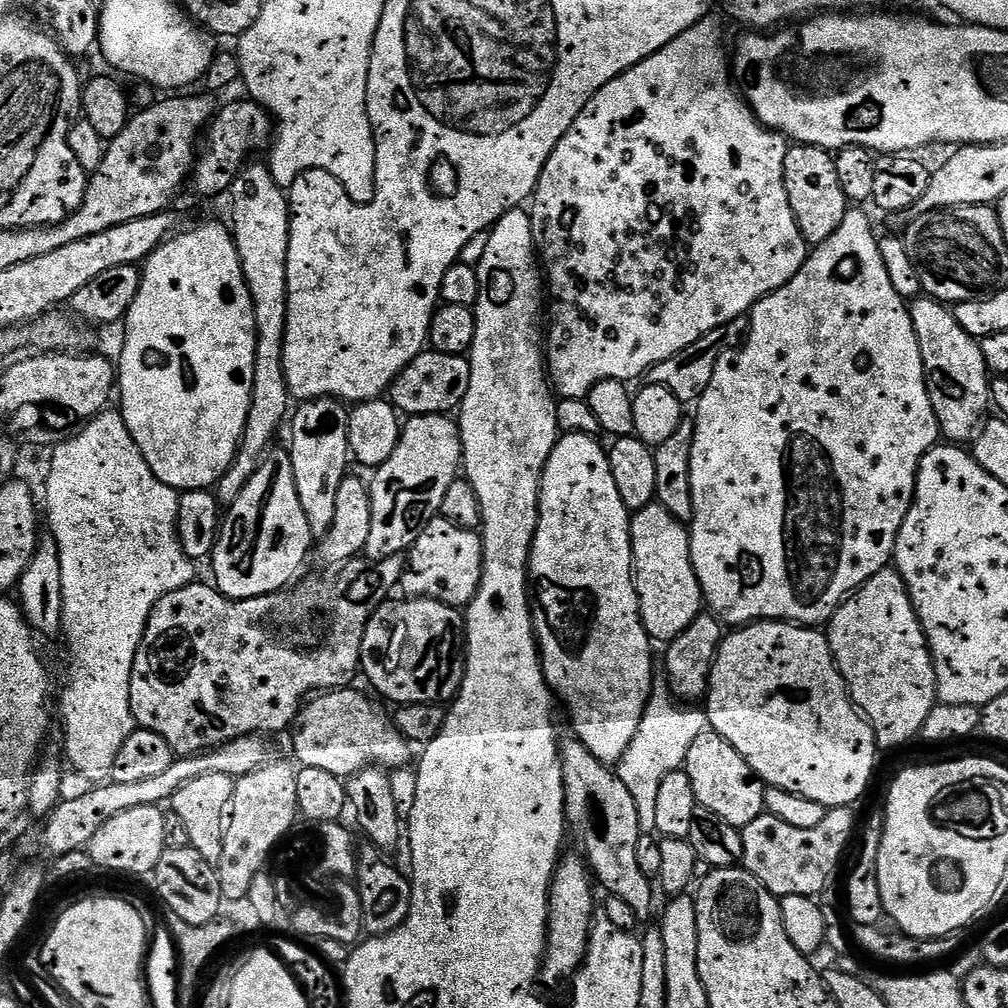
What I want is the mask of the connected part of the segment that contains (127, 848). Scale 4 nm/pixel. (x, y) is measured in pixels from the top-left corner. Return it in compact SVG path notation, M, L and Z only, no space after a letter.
M134 806L134 810L122 810L122 814L114 814L94 834L94 838L87 846L87 854L93 860L95 867L109 868L112 872L129 872L132 876L144 876L155 873L158 858L162 858L166 841L168 839L169 825L164 822L164 816L160 813L161 809L157 806Z

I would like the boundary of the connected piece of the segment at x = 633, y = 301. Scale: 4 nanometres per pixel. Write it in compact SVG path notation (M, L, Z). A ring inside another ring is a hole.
M712 14L705 15L704 19L699 20L693 28L686 30L681 36L674 38L666 46L662 46L662 50L650 54L644 60L639 60L634 67L627 68L621 76L606 82L606 86L602 86L602 90L598 90L598 94L594 94L594 98L590 98L590 102L586 102L582 114L578 114L578 118L574 118L570 130L566 130L566 134L558 142L558 146L554 146L554 150L538 178L536 191L530 197L530 205L532 204L532 208L530 207L532 243L536 246L538 260L542 265L542 276L546 281L546 296L552 299L552 317L546 320L546 368L550 373L551 387L554 389L557 397L565 400L584 400L591 388L603 380L633 382L632 380L638 379L639 376L641 379L656 364L666 362L666 358L674 358L674 354L686 350L686 346L698 342L698 338L710 334L710 330L714 330L731 320L741 319L745 314L751 313L752 308L760 299L766 294L786 286L786 282L790 282L790 278L794 278L794 274L798 274L800 267L808 261L810 245L800 232L800 227L792 213L792 207L788 201L786 186L784 185L784 159L790 147L789 141L781 136L780 133L765 128L753 116L752 109L748 107L741 97L739 100L730 89L719 88L720 71L724 68L724 52L720 49L720 39L723 36L723 26L712 17Z

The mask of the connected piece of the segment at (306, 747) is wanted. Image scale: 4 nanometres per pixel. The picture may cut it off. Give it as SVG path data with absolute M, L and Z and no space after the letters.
M349 686L346 688L338 688L336 691L327 691L323 694L317 695L315 698L309 699L307 703L303 705L300 713L296 715L296 723L292 725L290 729L290 735L292 735L292 748L296 751L296 756L301 761L299 762L303 767L313 768L314 770L322 770L327 776L339 776L341 778L351 778L357 776L364 768L370 768L373 766L389 766L396 760L396 755L400 752L400 744L402 740L399 735L394 731L393 725L384 716L379 716L376 713L376 708L363 696L360 692L355 692L355 687Z

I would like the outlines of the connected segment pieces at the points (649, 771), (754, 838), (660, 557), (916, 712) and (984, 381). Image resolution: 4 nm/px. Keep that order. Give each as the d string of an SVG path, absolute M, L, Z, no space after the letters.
M653 691L648 699L646 710L642 714L642 722L638 726L638 734L634 734L634 742L622 754L618 765L618 775L633 794L634 802L641 810L655 809L660 794L660 783L671 772L681 771L684 759L698 734L709 727L708 717L696 706L682 706L681 701L671 691Z
M851 807L830 808L826 818L818 822L818 826L810 826L810 830L798 830L798 826L786 826L778 818L761 814L754 818L740 834L742 838L742 850L744 858L742 867L745 872L749 872L766 890L770 890L773 896L810 896L819 897L819 892L828 884L828 879L836 872L836 867L840 864L840 859L844 856L844 851L848 848L848 843L852 840L852 831L856 828L856 816L852 813Z
M659 502L632 516L632 567L644 629L653 641L670 642L701 615L702 593L690 558L689 529Z
M895 567L884 568L856 589L828 621L826 635L836 669L848 686L853 704L872 725L877 745L881 749L896 748L907 740L917 739L926 722L926 714L930 714L930 710L938 703L936 667L932 665L932 653L920 629L920 622L916 619L916 611L908 597L908 588Z
M916 298L911 301L910 311L920 343L924 379L928 381L928 397L940 423L941 437L948 442L971 441L985 419L988 404L990 408L990 373L977 337L959 328L953 313L941 301Z

